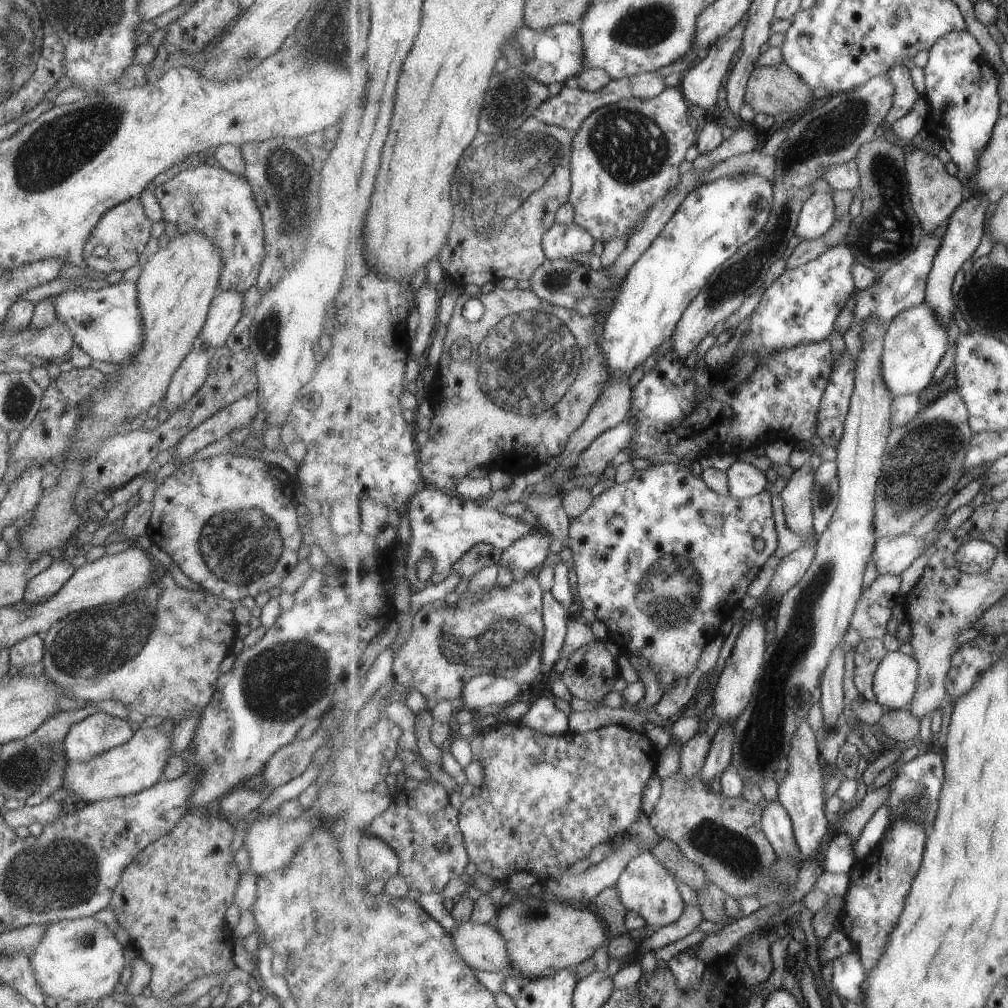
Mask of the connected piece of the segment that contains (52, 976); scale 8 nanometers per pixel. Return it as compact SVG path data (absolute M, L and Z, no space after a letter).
M81 917L49 923L39 942L35 942L33 952L26 957L43 996L80 1004L111 994L126 965L123 950L105 924L94 917Z

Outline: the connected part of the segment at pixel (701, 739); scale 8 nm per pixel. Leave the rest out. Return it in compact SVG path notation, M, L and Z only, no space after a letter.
M697 732L692 738L683 744L680 756L678 772L687 778L695 778L700 774L705 758L709 756L709 747L713 746L714 736L703 732Z

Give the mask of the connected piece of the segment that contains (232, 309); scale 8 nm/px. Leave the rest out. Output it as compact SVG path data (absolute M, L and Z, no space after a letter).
M233 290L233 292L215 293L196 343L204 349L219 348L224 344L229 332L233 330L235 322L242 316L241 310L243 310L241 292Z

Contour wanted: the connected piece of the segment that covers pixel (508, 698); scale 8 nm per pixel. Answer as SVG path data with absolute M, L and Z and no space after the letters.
M483 674L471 678L458 698L463 702L463 714L469 715L473 709L485 708L491 704L509 705L524 695L515 680Z

